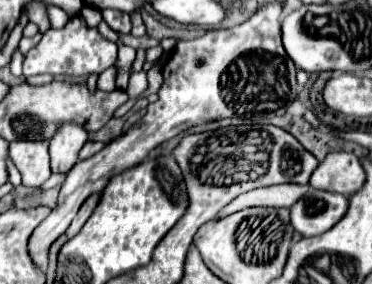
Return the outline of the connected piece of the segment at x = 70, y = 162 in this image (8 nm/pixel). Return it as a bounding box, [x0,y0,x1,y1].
[50,121,88,171]

